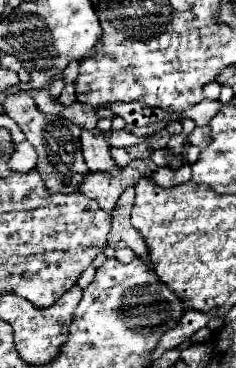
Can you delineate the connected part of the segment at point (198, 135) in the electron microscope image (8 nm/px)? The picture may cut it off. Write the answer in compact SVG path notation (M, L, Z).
M209 125L207 127L195 127L189 139L191 139L193 145L199 145L203 141L211 141L211 129L209 129Z

